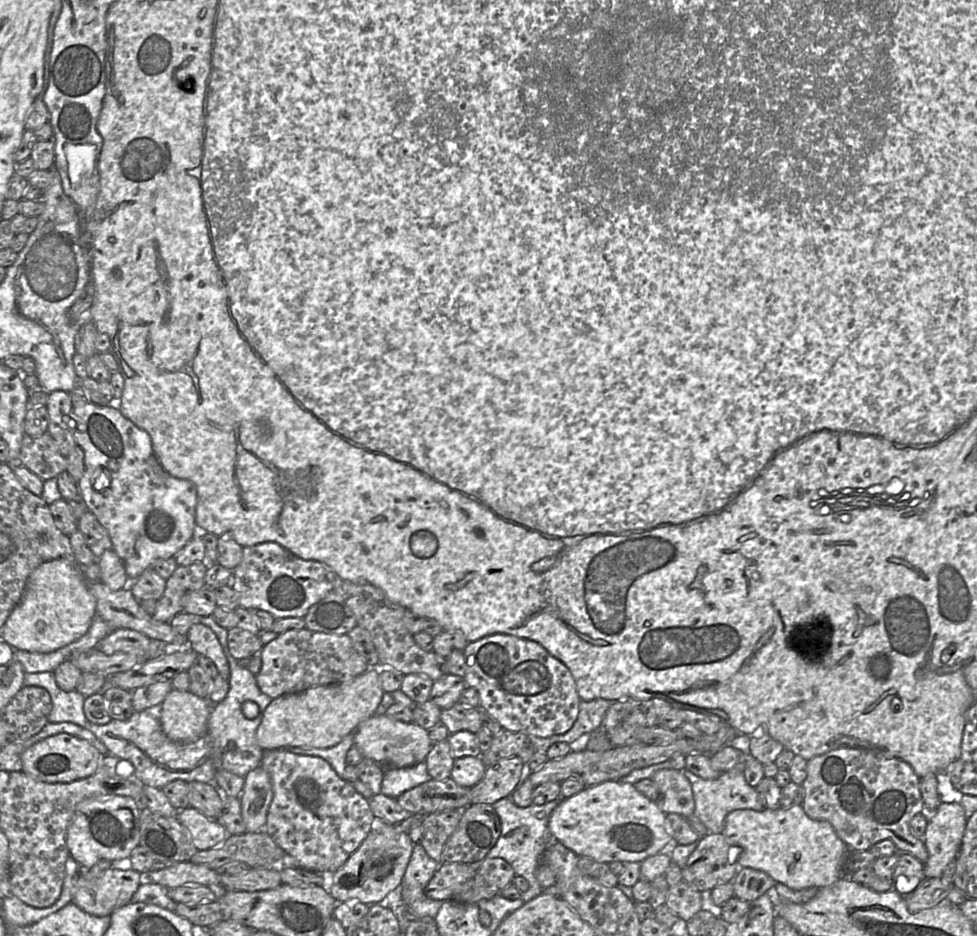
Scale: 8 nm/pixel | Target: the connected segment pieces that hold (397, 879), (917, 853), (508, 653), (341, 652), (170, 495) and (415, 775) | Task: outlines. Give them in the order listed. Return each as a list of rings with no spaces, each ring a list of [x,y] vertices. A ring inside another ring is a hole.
[[[377,822],[344,865],[324,879],[322,887],[337,902],[360,901],[367,905],[378,904],[401,884],[413,846],[409,833],[396,831],[394,825]]]
[[[841,747],[807,762],[807,777],[801,784],[805,791],[802,807],[814,820],[827,821],[850,851],[867,851],[882,840],[891,840],[899,852],[908,852],[922,863],[928,859],[928,851],[923,840],[918,839],[910,829],[911,819],[925,812],[920,792],[920,778],[905,761],[893,756],[861,748]]]
[[[491,634],[480,639],[468,642],[465,649],[463,650],[466,658],[466,671],[464,680],[466,686],[470,686],[476,689],[479,694],[479,708],[482,711],[488,713],[504,730],[512,732],[523,732],[525,734],[546,738],[553,735],[564,734],[570,730],[575,723],[579,713],[579,703],[581,701],[577,689],[575,680],[570,670],[563,664],[559,659],[551,655],[542,645],[539,643],[520,638],[509,634]]]
[[[306,628],[279,634],[276,639],[263,645],[260,658],[257,686],[272,699],[299,693],[313,686],[344,683],[369,669],[348,634],[327,634]]]
[[[115,404],[73,406],[71,432],[84,451],[85,471],[78,481],[80,494],[88,510],[107,530],[112,549],[123,561],[129,582],[151,568],[156,560],[175,557],[198,533],[195,522],[196,486],[165,471],[155,455],[151,436],[126,418]]]
[[[426,761],[411,767],[386,768],[381,784],[381,794],[396,799],[403,792],[431,780]]]

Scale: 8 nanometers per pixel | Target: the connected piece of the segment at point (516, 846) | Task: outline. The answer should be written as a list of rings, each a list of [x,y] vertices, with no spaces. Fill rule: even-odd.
[[[506,797],[492,804],[501,822],[501,834],[486,857],[503,858],[511,865],[517,876],[522,876],[528,881],[528,889],[519,897],[524,903],[544,891],[536,878],[536,870],[541,863],[544,850],[550,845],[549,817],[562,800],[561,797],[558,797],[558,799],[542,805],[532,804],[527,807],[519,807],[513,803],[510,797]]]

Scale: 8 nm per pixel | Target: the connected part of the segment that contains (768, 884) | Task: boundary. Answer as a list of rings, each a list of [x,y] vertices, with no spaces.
[[[739,868],[733,878],[734,896],[752,902],[767,892],[773,892],[776,881],[767,873],[753,868]]]

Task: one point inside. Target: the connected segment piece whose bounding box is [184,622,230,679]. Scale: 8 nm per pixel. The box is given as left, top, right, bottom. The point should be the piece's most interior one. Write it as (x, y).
(200, 638)

